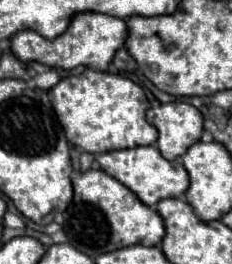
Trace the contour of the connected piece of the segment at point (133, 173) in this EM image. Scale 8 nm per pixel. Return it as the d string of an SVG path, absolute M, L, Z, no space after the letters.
M155 145L147 147L135 147L135 149L121 149L121 151L109 151L95 157L101 169L121 181L125 187L129 187L145 205L155 205L161 199L179 197L189 187L189 175L181 163L171 163L161 157L159 149Z

